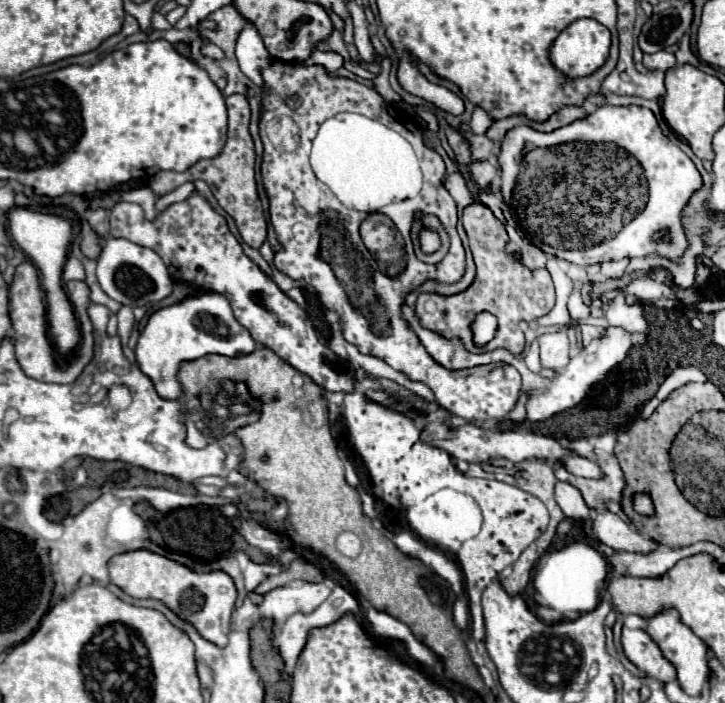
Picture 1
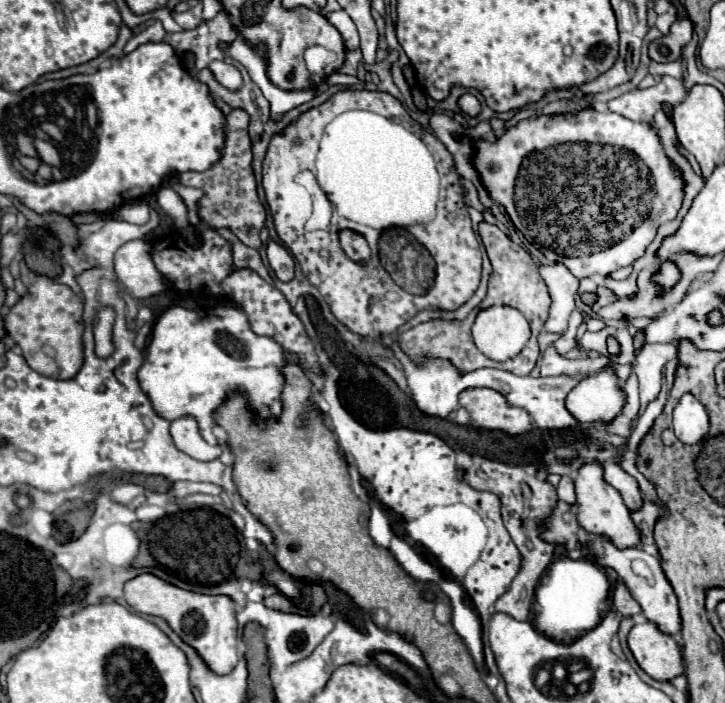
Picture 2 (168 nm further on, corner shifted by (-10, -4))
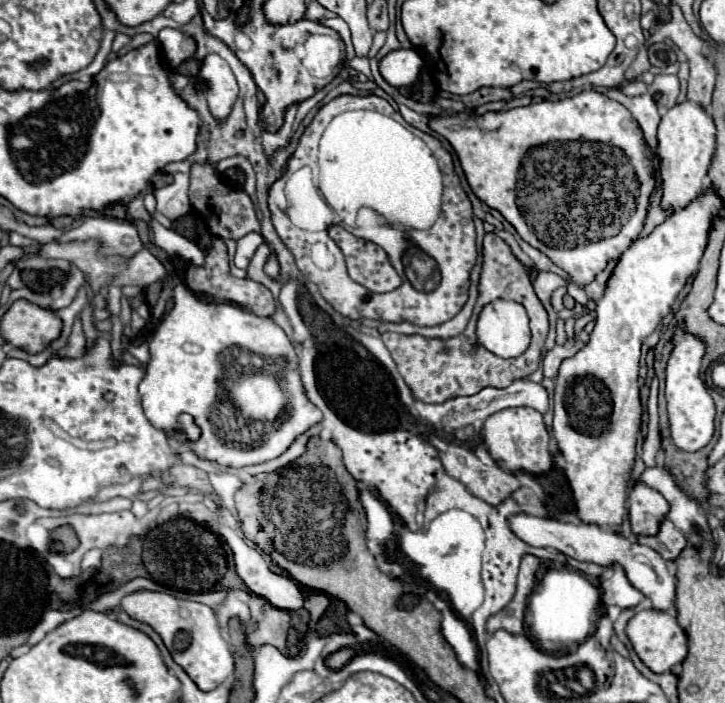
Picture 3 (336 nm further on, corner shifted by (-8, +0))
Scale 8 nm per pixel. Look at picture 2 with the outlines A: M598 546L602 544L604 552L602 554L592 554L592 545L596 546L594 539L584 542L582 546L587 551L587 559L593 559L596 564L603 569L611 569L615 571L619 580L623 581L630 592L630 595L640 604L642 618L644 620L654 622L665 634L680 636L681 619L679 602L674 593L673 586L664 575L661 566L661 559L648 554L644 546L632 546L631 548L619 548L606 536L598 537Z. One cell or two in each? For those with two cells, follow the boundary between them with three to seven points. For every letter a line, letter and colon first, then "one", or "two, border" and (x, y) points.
A: one

